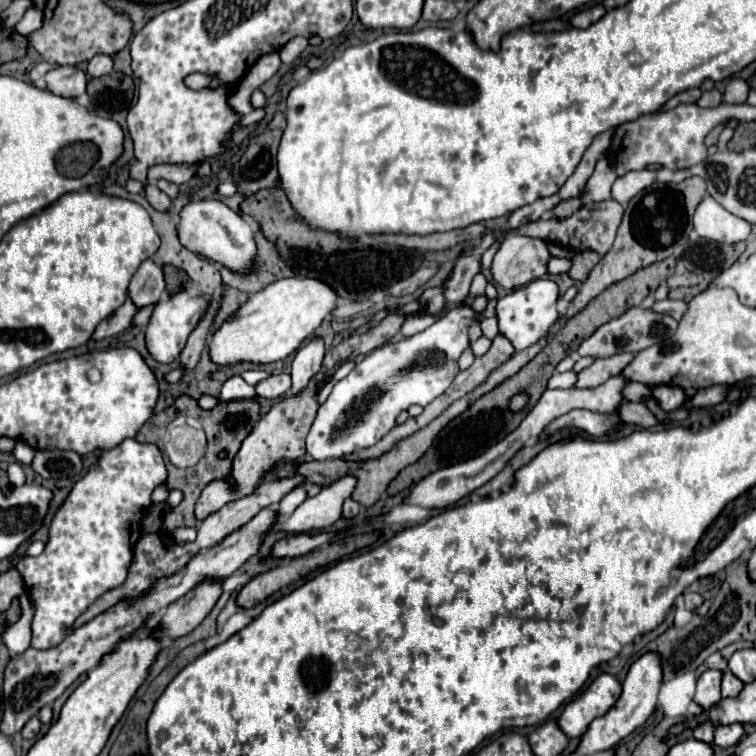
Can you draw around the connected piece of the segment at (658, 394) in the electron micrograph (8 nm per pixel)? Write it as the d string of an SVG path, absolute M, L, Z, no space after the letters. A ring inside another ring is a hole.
M674 385L654 387L654 397L656 397L660 409L666 413L672 413L674 409L686 405L686 401L688 401L686 391L682 387L674 387Z

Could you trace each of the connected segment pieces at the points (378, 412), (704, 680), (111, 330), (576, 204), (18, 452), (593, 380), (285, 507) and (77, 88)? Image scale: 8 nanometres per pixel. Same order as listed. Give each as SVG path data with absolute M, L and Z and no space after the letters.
M458 307L426 331L396 343L386 343L366 355L348 377L334 385L328 399L320 405L306 437L306 451L314 459L334 459L372 447L396 425L394 421L400 411L406 411L410 405L424 407L442 395L460 371L458 357L470 343L468 327L472 321L474 311Z
M708 669L704 671L698 681L696 681L696 695L694 695L694 701L708 709L712 705L716 705L722 697L720 697L720 679L722 679L722 671L716 671L716 669Z
M126 299L126 303L122 307L118 307L108 319L104 319L104 323L100 323L100 327L96 327L92 339L100 341L104 337L112 337L112 335L118 335L118 333L130 329L136 313L138 313L138 307L134 305L134 301Z
M578 195L578 197L572 197L572 199L564 199L564 201L560 201L560 203L552 209L552 217L558 219L558 221L564 221L564 219L568 219L570 215L574 215L580 207L582 207L582 197L580 197L580 195Z
M16 441L16 449L12 451L12 455L14 455L20 463L30 465L32 459L34 459L34 449L32 449L30 445L26 445L24 441Z
M620 353L614 357L606 357L606 359L596 359L590 367L586 367L584 371L578 373L578 381L576 387L578 389L594 389L602 383L606 383L610 377L618 375L632 359L632 353Z
M298 485L298 487L294 487L294 489L280 501L280 505L278 505L280 515L290 515L290 513L294 513L294 509L296 509L306 497L308 497L306 485Z
M56 67L46 73L46 87L54 95L64 97L78 97L86 93L88 75L78 67Z

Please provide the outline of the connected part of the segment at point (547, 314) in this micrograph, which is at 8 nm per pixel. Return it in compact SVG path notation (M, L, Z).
M536 279L508 293L506 297L498 299L498 305L496 305L500 333L514 345L516 351L530 347L540 337L544 337L548 333L548 327L560 317L556 311L556 301L558 301L558 285L550 279Z

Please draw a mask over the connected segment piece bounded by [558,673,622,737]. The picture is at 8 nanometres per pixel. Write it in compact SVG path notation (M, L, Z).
M602 673L598 675L574 701L570 701L560 719L558 725L568 737L582 737L588 729L588 723L596 717L602 717L612 709L612 705L618 701L622 693L622 685L614 675Z

